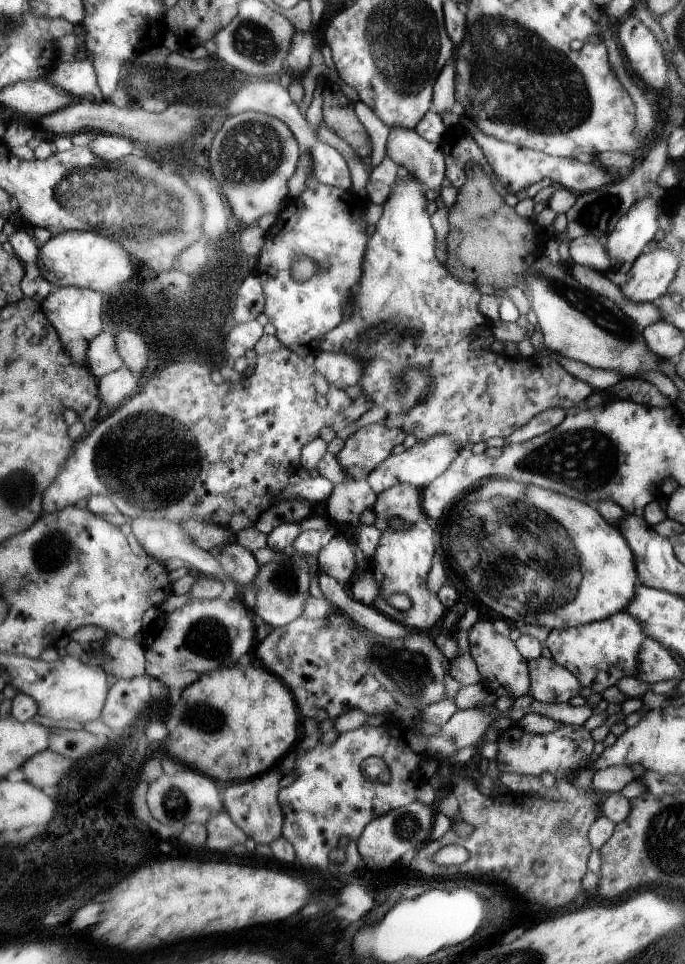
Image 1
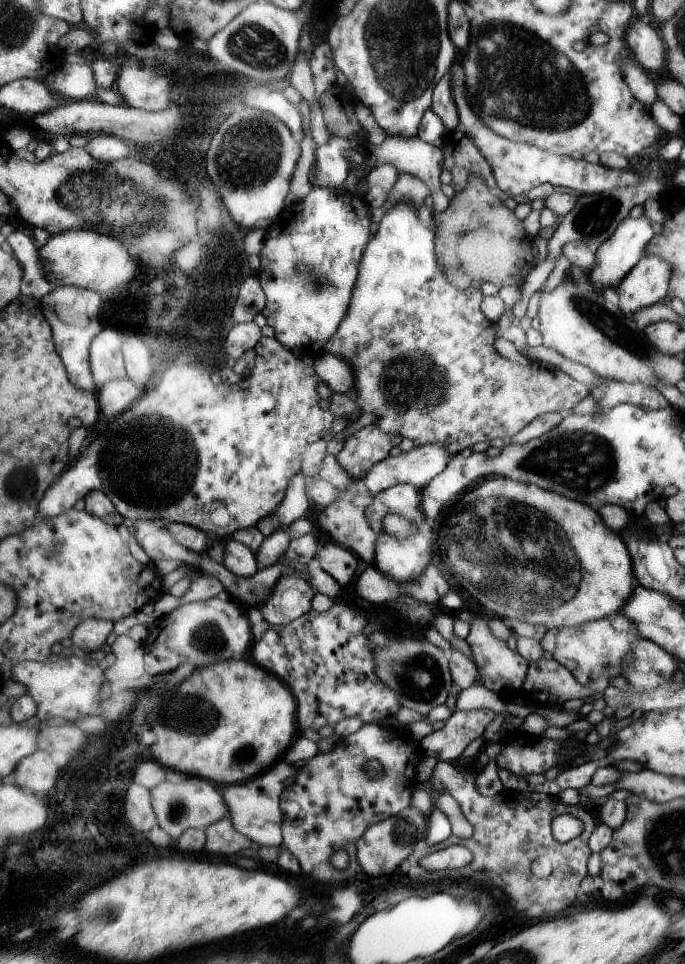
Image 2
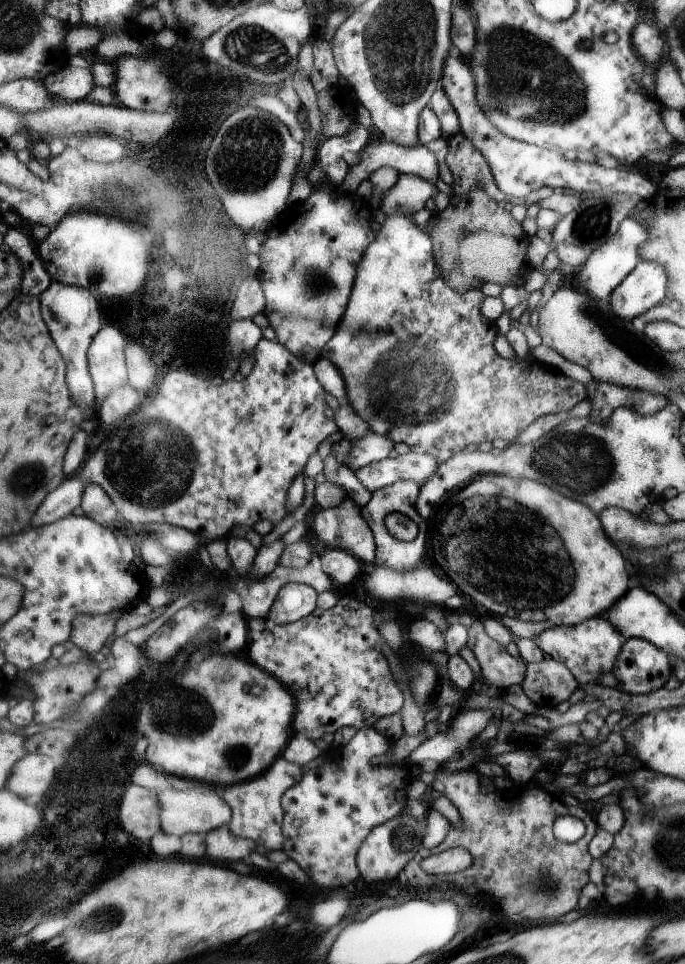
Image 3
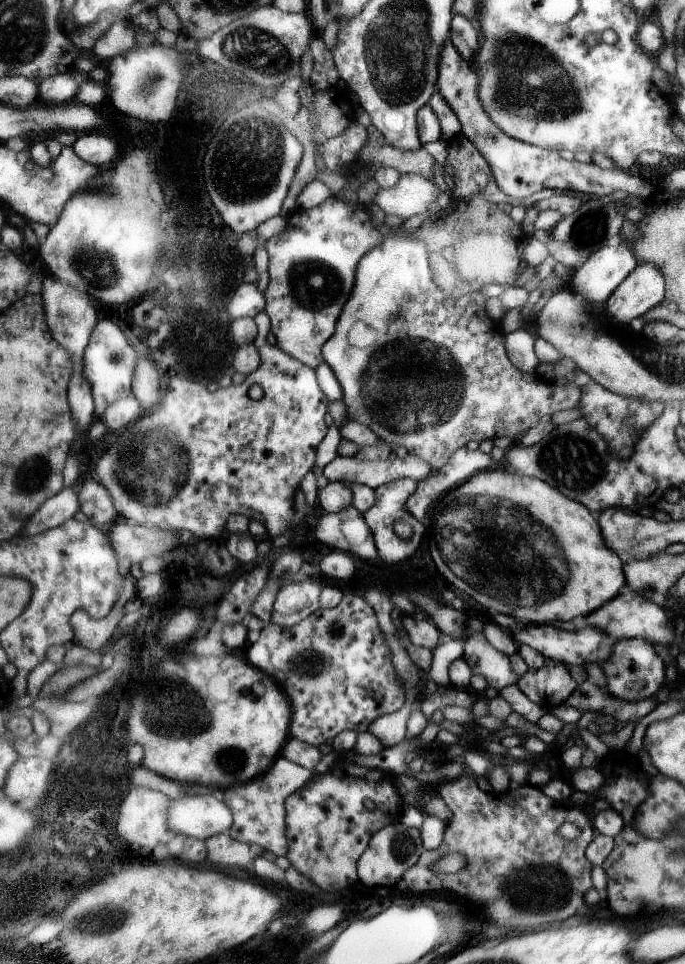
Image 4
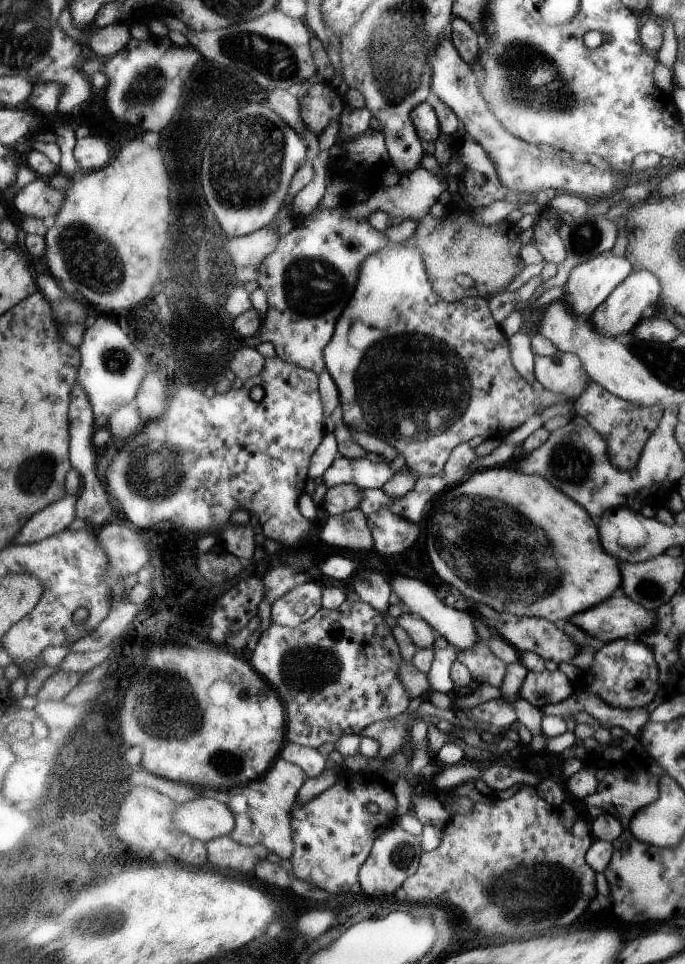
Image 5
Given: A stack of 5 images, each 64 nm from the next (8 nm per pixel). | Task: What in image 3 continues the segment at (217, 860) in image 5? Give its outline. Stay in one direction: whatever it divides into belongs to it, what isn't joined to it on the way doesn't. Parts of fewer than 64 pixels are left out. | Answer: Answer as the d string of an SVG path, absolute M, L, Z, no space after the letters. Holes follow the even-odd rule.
M221 826L217 830L211 830L209 834L205 834L205 842L207 842L207 854L211 858L223 858L223 860L241 860L243 856L249 856L251 852L255 852L257 842L243 838L239 834L235 834L233 830L229 830L231 826Z

